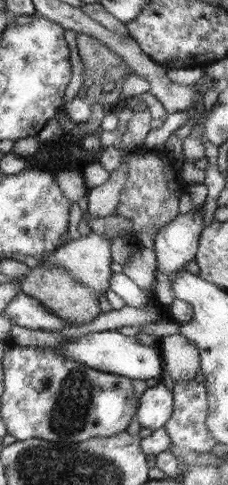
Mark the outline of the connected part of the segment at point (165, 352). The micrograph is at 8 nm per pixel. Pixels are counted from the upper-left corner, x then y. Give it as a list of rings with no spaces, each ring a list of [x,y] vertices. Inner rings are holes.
[[[179,332],[159,339],[163,369],[174,381],[195,379],[200,370],[198,347]]]

